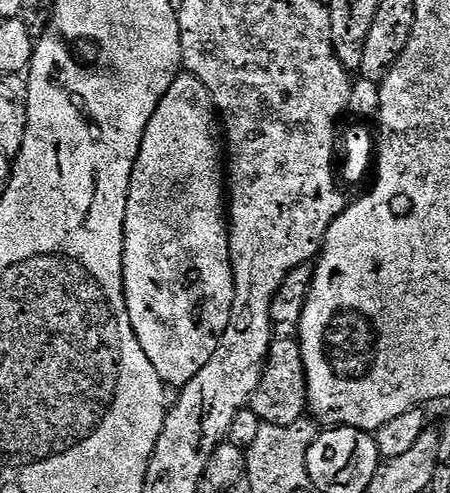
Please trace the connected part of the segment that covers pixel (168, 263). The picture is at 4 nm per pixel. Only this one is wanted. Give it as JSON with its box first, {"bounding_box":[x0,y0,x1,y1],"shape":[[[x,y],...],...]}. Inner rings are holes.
{"bounding_box":[123,73,234,388],"shape":[[[179,73],[168,88],[167,94],[159,102],[152,120],[142,137],[142,147],[135,161],[134,174],[131,177],[132,193],[127,204],[126,214],[126,256],[123,260],[126,280],[126,303],[132,316],[132,324],[144,352],[152,360],[156,372],[163,382],[171,387],[181,388],[190,381],[212,360],[218,351],[224,332],[230,327],[230,317],[234,311],[234,264],[230,260],[230,232],[228,229],[228,202],[224,197],[224,150],[218,147],[220,142],[220,122],[216,117],[214,99],[210,97],[206,85],[195,74]]]}

